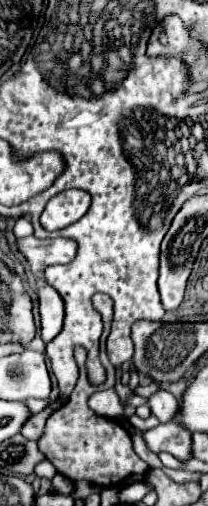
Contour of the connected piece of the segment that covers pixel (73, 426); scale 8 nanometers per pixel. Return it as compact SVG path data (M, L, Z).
M96 293L92 297L94 308L100 313L103 321L103 333L100 338L99 358L106 371L105 383L95 386L85 381L85 349L78 346L74 351L74 358L79 367L79 379L69 395L69 401L59 407L45 425L45 431L39 439L41 453L57 467L61 475L65 475L69 481L89 481L97 485L119 485L129 475L143 475L149 471L149 465L135 453L129 431L117 420L99 417L93 413L87 405L89 397L96 391L113 388L116 383L116 368L111 364L106 352L106 340L111 330L113 320L113 301L106 294Z

